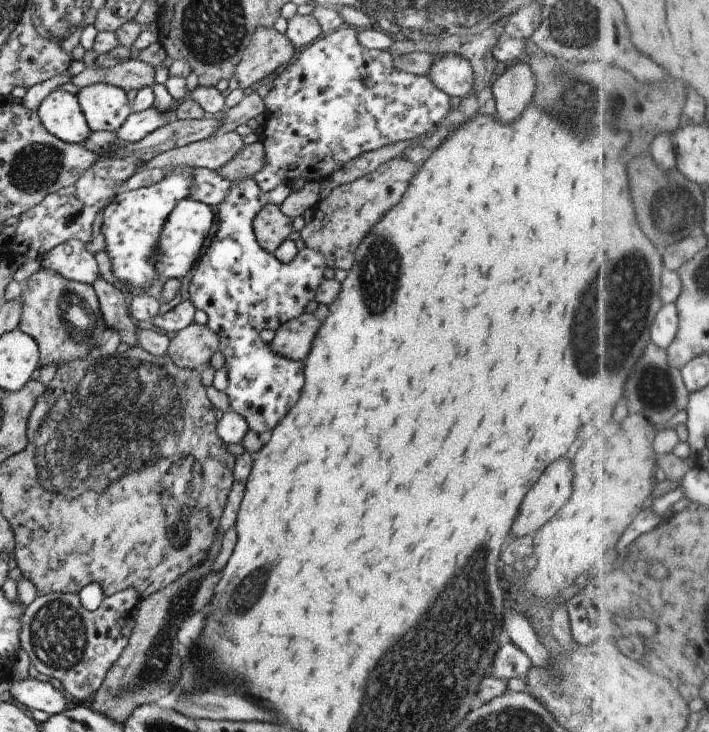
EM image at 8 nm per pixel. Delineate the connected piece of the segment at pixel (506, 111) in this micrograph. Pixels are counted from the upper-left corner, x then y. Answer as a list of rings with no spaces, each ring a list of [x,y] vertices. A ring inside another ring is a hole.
[[[527,61],[512,62],[491,86],[496,117],[501,124],[511,124],[532,102],[535,80]]]

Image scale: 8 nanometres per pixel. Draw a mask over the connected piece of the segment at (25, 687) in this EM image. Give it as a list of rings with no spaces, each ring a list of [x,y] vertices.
[[[33,675],[18,681],[10,680],[10,683],[11,698],[25,705],[28,710],[36,709],[53,715],[70,706],[61,690],[47,682],[39,682]]]

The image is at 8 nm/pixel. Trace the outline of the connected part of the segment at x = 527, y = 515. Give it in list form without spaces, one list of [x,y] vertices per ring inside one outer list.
[[[567,460],[549,464],[537,478],[529,494],[525,494],[517,518],[511,526],[511,536],[521,538],[541,528],[553,512],[557,512],[569,498],[571,492],[571,466]]]

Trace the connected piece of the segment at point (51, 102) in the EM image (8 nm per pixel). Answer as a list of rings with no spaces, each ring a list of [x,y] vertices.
[[[53,90],[37,106],[41,125],[58,140],[79,144],[89,134],[75,95],[65,90]]]

